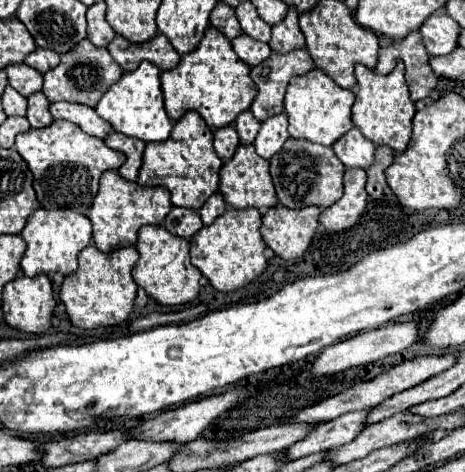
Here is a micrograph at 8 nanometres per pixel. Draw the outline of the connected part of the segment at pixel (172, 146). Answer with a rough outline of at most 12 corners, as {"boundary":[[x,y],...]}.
{"boundary":[[196,111],[146,143],[138,183],[200,209],[222,159]]}

